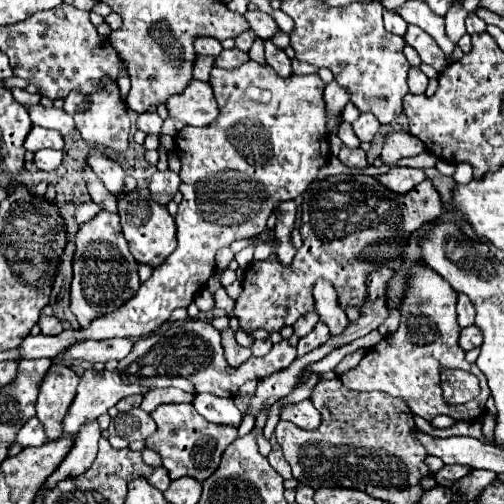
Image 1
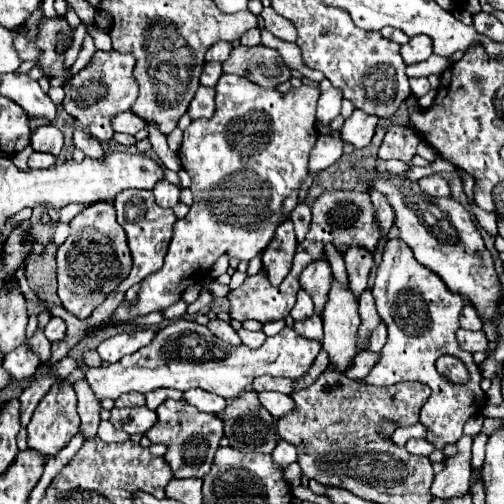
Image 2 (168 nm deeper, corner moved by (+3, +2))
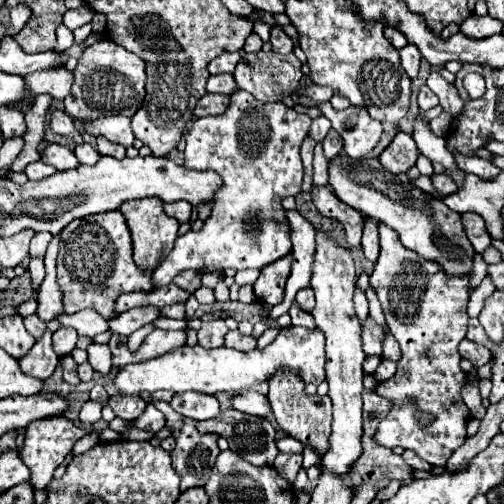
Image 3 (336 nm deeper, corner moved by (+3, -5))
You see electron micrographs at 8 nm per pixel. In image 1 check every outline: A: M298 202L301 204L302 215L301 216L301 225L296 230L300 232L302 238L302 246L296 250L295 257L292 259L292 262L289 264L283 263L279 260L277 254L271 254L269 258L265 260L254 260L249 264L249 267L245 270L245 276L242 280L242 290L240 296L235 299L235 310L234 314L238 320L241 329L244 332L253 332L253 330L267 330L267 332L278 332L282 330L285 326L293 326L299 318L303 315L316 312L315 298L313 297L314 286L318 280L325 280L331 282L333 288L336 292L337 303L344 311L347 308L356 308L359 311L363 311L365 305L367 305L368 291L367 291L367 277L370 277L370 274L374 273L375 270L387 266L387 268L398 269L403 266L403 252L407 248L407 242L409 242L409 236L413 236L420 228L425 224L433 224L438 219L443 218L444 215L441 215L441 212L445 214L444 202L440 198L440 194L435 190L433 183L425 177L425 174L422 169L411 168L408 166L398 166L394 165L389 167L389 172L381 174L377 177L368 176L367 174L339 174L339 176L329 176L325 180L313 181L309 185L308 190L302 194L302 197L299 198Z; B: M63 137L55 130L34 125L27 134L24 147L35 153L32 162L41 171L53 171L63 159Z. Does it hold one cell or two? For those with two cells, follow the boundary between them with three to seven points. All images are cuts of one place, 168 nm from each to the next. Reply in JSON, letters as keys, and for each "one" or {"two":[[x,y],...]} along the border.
{"A":{"two":[[376,177],[382,185],[399,193],[404,193],[425,179]]},"B":{"two":[[61,151],[42,148],[36,149],[33,152]]}}

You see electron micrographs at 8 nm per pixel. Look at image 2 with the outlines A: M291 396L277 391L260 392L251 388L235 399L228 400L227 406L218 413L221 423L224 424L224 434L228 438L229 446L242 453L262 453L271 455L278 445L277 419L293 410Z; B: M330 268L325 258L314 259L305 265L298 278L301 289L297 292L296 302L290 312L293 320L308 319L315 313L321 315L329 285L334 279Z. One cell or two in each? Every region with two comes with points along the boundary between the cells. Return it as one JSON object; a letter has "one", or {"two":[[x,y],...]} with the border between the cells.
{"A":{"two":[[257,393],[256,399],[276,419]]},"B":{"two":[[301,289],[311,297],[315,312]]}}

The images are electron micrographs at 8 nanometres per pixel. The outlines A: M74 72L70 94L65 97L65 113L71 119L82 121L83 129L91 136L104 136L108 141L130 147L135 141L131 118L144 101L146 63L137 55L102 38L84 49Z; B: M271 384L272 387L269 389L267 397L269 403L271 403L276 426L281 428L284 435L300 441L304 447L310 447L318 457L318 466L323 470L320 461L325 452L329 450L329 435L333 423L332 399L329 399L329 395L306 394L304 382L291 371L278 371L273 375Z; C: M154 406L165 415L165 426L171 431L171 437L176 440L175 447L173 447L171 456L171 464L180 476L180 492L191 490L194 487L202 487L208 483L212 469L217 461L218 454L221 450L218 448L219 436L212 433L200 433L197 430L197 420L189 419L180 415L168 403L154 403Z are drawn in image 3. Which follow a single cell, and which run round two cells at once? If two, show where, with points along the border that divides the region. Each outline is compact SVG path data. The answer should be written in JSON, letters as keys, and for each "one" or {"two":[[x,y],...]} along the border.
{"A":{"two":[[130,118],[124,114],[112,114],[104,115],[100,118],[87,119],[83,122]]},"B":"one","C":"one"}

